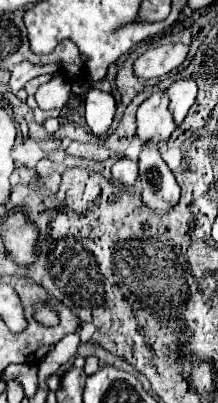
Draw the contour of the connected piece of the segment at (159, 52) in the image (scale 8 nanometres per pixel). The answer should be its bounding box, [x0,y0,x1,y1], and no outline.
[134,44,188,80]

